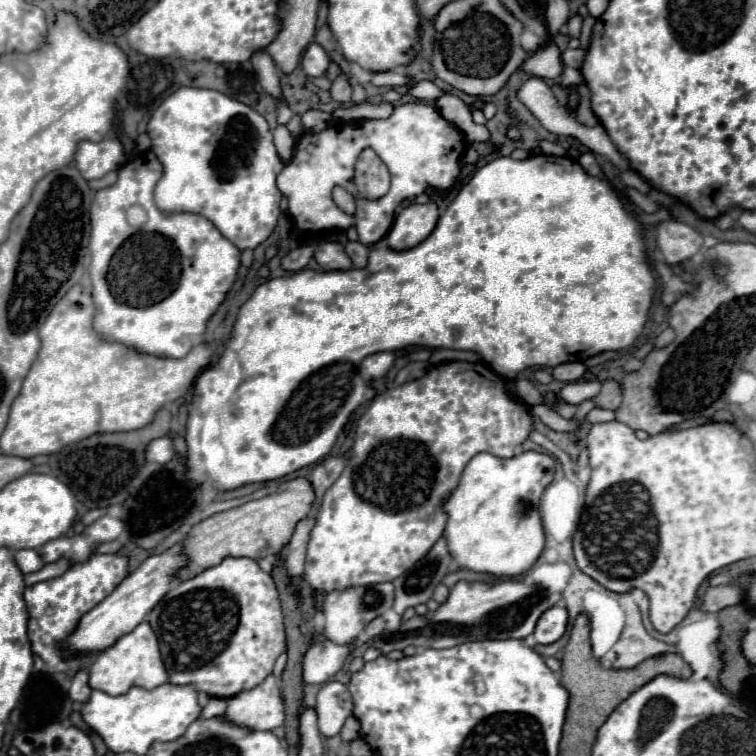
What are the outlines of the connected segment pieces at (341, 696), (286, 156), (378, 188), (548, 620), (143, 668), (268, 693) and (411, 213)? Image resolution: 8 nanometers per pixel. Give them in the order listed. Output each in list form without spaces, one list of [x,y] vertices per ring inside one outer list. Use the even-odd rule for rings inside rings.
[[[339,681],[325,683],[317,693],[315,711],[319,715],[319,731],[325,737],[333,737],[341,731],[345,717],[353,713],[353,701],[347,685]]]
[[[285,125],[275,127],[273,137],[275,137],[275,147],[277,147],[279,157],[281,157],[281,159],[287,163],[287,161],[293,157],[293,149],[295,149],[295,137],[291,137],[291,133],[287,131],[287,127],[285,127]]]
[[[365,149],[357,159],[353,181],[361,197],[379,199],[389,191],[389,169],[371,149]]]
[[[551,607],[539,617],[533,637],[541,645],[551,645],[565,633],[565,629],[567,629],[567,609]]]
[[[145,621],[141,625],[137,625],[131,633],[123,635],[113,647],[101,651],[89,665],[89,687],[99,689],[109,695],[123,695],[131,687],[153,689],[167,681],[169,681],[169,677],[167,677],[167,671],[161,661],[157,637],[155,637],[151,625]]]
[[[271,675],[255,689],[227,699],[227,711],[223,713],[223,719],[253,731],[271,731],[283,725],[285,711],[277,679]]]
[[[413,203],[399,211],[385,239],[391,249],[411,249],[411,245],[419,245],[419,241],[423,241],[435,229],[437,219],[437,203]]]

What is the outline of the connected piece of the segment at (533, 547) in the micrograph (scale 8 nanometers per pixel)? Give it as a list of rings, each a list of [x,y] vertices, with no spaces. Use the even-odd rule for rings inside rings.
[[[525,451],[511,459],[499,459],[491,453],[475,455],[465,465],[457,489],[443,505],[447,513],[443,537],[457,567],[493,577],[519,577],[525,573],[545,547],[537,503],[553,475],[555,461],[545,453]],[[525,503],[533,503],[531,509],[525,509]]]

